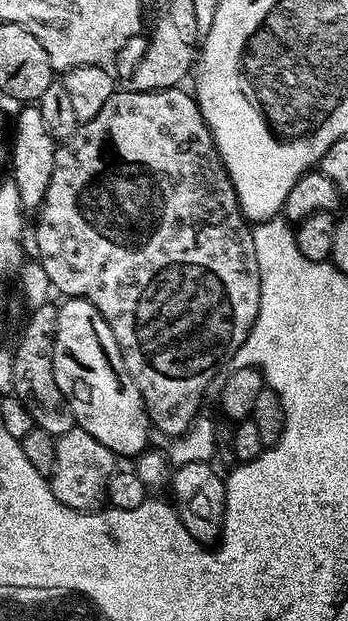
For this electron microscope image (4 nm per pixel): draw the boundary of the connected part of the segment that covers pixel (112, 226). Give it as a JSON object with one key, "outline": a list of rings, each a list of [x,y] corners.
{"outline":[[[182,86],[160,91],[115,90],[93,121],[81,123],[73,137],[62,140],[56,146],[53,177],[49,177],[49,189],[37,212],[39,224],[35,227],[35,247],[39,250],[37,260],[44,267],[52,288],[56,292],[59,290],[63,297],[88,299],[99,310],[101,317],[105,317],[109,329],[113,329],[113,337],[117,337],[121,361],[125,361],[125,369],[129,369],[129,377],[133,377],[133,385],[137,385],[141,393],[152,428],[168,437],[186,433],[200,414],[199,406],[203,403],[207,386],[227,362],[230,364],[234,360],[237,349],[241,349],[245,337],[249,337],[257,321],[261,301],[261,277],[257,269],[257,253],[253,249],[253,230],[239,210],[239,198],[235,196],[231,179],[219,159],[198,101],[190,90],[183,90]]]}

